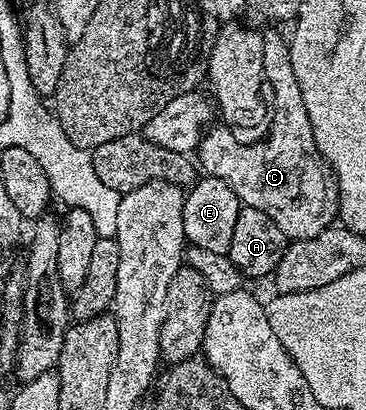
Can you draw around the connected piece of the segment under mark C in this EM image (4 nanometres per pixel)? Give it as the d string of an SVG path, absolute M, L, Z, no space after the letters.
M271 29L263 35L263 44L265 73L273 89L271 128L267 130L267 138L262 139L260 143L242 143L237 141L237 137L233 137L230 127L212 125L203 132L203 139L199 142L197 163L202 170L204 167L207 175L223 179L225 185L229 185L229 189L237 193L242 206L261 209L261 213L265 213L275 222L277 229L281 229L287 240L312 239L339 219L339 186L323 154L317 149L313 125L309 121L309 109L305 109L305 97L301 97L301 85L297 85L297 76L293 73L288 40L284 36L282 39L275 29Z

